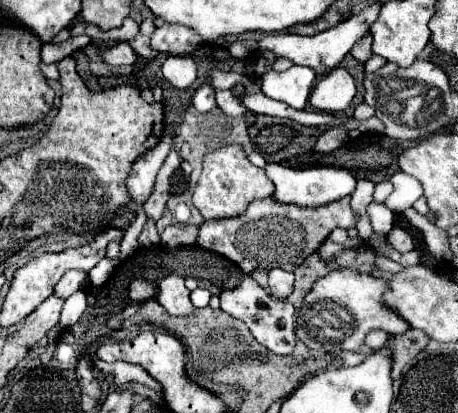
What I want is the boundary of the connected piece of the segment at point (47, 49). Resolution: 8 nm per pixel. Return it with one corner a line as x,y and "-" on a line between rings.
78,35
64,43
44,43
42,45
42,63
58,63
64,57
70,57
74,51
84,49
88,45
86,35

